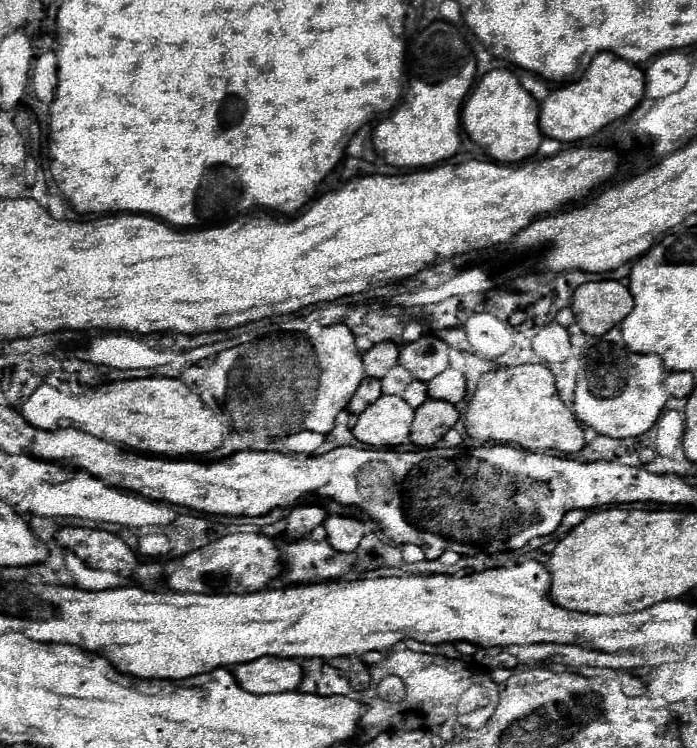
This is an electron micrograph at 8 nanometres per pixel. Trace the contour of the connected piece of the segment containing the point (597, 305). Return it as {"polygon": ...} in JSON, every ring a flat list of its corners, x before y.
{"polygon":[[618,281,584,283,574,291,574,315,588,335,604,335,634,307,634,299]]}

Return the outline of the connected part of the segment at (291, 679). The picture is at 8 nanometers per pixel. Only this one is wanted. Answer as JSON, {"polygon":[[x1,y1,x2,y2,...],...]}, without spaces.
{"polygon":[[272,655,248,663,234,663,230,673,240,689,254,695,288,691,300,681,300,665,294,659,278,659]]}

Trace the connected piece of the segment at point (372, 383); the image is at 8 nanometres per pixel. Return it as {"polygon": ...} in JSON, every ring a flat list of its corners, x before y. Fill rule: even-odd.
{"polygon":[[364,377,360,387,356,389,352,401,348,403,348,411,352,415,360,415,370,403,374,403,378,397,382,395,380,391,380,381,378,379,372,379,372,377]]}

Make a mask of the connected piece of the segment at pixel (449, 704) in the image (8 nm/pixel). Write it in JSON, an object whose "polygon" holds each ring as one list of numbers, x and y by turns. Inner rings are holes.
{"polygon":[[390,649,382,655,382,659,376,665,370,667,370,673,372,673,372,685,366,691,362,691,362,693,354,693,350,689,350,683,348,683,348,677,346,677,344,671,338,671,338,669,334,669,330,665,322,665,322,677,320,677,318,685,316,685,316,693,318,695,346,695,346,697,350,695,352,699,369,705,370,709,360,718,360,728,366,728,381,720,386,720,392,724,393,729,403,729,406,731,424,728,431,729,432,727,438,727,440,724,446,723,449,719,458,717,458,711,456,711,458,709,458,701,460,701,462,693,472,683,480,683,480,685,484,685,484,687,490,689,490,703,486,707,482,707,482,709,476,709,472,713,460,715,458,721,464,727,468,727,468,729,482,727,486,723,486,719,492,715,492,711,494,711,496,703,498,703,498,685,490,679,488,671,484,671,484,669,472,669,470,665,462,663,460,659,446,659,446,657,440,657,440,655,417,653,408,651,408,649],[388,673,398,675,404,681,406,688,405,698,398,703,380,699,374,693,376,683,384,675,388,675]]}

